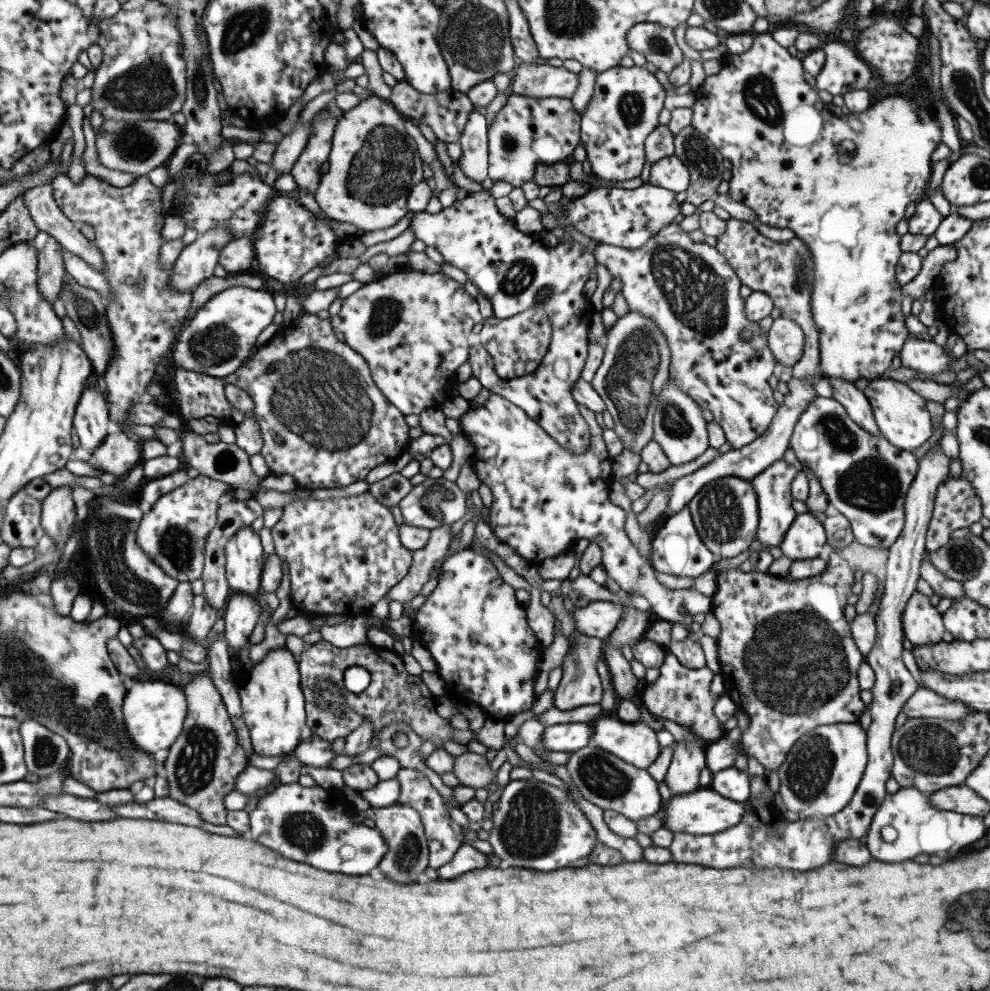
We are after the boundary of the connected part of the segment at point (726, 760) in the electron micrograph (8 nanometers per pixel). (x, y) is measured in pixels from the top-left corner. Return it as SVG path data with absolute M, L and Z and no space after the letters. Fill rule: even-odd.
M735 727L725 731L719 739L708 744L704 750L704 759L709 772L719 772L724 768L733 767L735 756L743 754L740 738L741 731Z

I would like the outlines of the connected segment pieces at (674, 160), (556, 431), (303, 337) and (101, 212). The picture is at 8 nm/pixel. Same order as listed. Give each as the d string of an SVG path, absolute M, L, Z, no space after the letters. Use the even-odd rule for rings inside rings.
M675 155L660 158L650 164L647 183L677 193L688 187L689 173L685 165Z
M487 185L485 191L471 192L463 200L455 200L451 207L443 208L437 214L426 214L424 211L415 213L407 229L411 229L417 240L425 246L433 246L439 252L444 262L459 268L465 273L466 280L476 286L478 292L490 300L493 317L506 319L524 310L530 309L535 303L544 306L547 320L550 322L552 333L547 354L541 362L525 378L502 379L494 371L494 362L481 344L469 347L467 361L472 375L491 393L502 396L516 407L522 408L525 414L532 418L553 440L564 449L578 455L588 449L590 431L578 406L571 396L571 385L580 377L586 353L589 348L587 328L589 316L593 313L589 300L583 295L583 284L589 280L589 273L594 270L596 260L589 250L573 241L562 241L554 247L548 247L541 241L539 234L526 235L514 227L512 219L501 216L497 211L494 199ZM539 291L547 291L544 298L538 296Z
M302 312L291 325L280 329L280 331L276 332L267 343L256 348L255 354L247 357L235 372L217 378L177 367L173 374L173 384L175 384L175 392L172 397L176 397L176 400L178 400L181 417L185 420L189 418L211 419L213 421L228 424L229 426L238 425L244 419L244 414L241 413L240 410L233 410L229 401L225 398L224 386L226 384L236 385L237 388L244 390L253 403L251 413L253 414L256 423L259 425L259 430L263 438L260 453L268 466L269 473L289 474L289 476L293 476L293 480L297 484L297 487L301 489L336 489L347 486L352 482L363 481L365 476L369 474L371 468L395 460L401 453L407 451L408 448L408 430L410 429L410 426L405 424L404 414L399 412L399 410L397 410L397 408L395 408L395 406L393 406L375 386L367 363L363 360L363 357L359 356L359 354L355 353L345 344L337 341L337 338L335 338L335 335L333 334L329 317L323 319L316 315ZM277 435L283 437L283 445L277 445L277 443L273 441L274 436Z
M57 174L50 180L52 198L65 218L73 225L89 224L94 229L94 243L101 251L104 268L101 274L106 276L110 286L110 296L105 302L106 319L110 328L113 353L105 372L102 374L102 383L106 390L108 403L108 420L115 424L131 423L128 420L128 410L136 401L146 398L145 388L155 374L155 366L159 364L161 356L172 348L179 332L179 324L183 325L190 307L191 292L176 292L168 284L172 264L160 266L158 252L163 241L159 236L163 224L161 211L161 190L149 183L146 175L137 177L133 183L118 188L105 181L85 174L77 185L74 185L66 174Z

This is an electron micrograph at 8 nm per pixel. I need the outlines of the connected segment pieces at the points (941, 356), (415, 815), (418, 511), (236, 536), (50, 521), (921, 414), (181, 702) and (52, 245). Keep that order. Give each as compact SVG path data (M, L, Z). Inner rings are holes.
M908 335L898 353L900 366L912 368L923 376L933 376L937 372L949 372L953 362L945 352L932 341L926 342Z
M395 802L385 808L373 808L368 810L373 826L384 838L387 852L376 866L385 878L391 878L395 882L403 884L415 882L417 875L421 874L428 864L427 840L424 837L423 826L419 813L410 806Z
M444 477L425 479L413 485L412 489L398 502L402 516L402 524L428 528L437 528L443 524L457 522L465 514L464 494L457 488L457 485Z
M251 527L238 528L225 545L224 576L232 594L245 594L257 597L262 595L259 589L261 570L264 566L263 552L259 536Z
M55 487L43 499L40 508L40 527L55 543L65 543L70 538L73 518L73 499L71 487Z
M875 378L861 384L861 391L870 404L880 434L899 450L913 451L931 436L932 424L925 400L905 383L888 378Z
M138 680L126 690L120 709L124 728L134 744L134 749L153 754L161 748L169 748L180 733L186 717L186 704L181 685L174 686L152 680Z
M39 230L31 241L36 248L36 287L42 299L51 305L60 292L62 278L66 272L62 261L62 246L56 238Z

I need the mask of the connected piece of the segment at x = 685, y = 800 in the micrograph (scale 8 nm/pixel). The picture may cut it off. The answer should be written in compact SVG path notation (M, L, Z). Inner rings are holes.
M699 788L693 792L671 795L664 803L661 801L661 812L664 828L673 833L681 832L699 835L712 835L731 828L739 823L744 811L744 802L735 802L723 798L718 792L710 788Z

